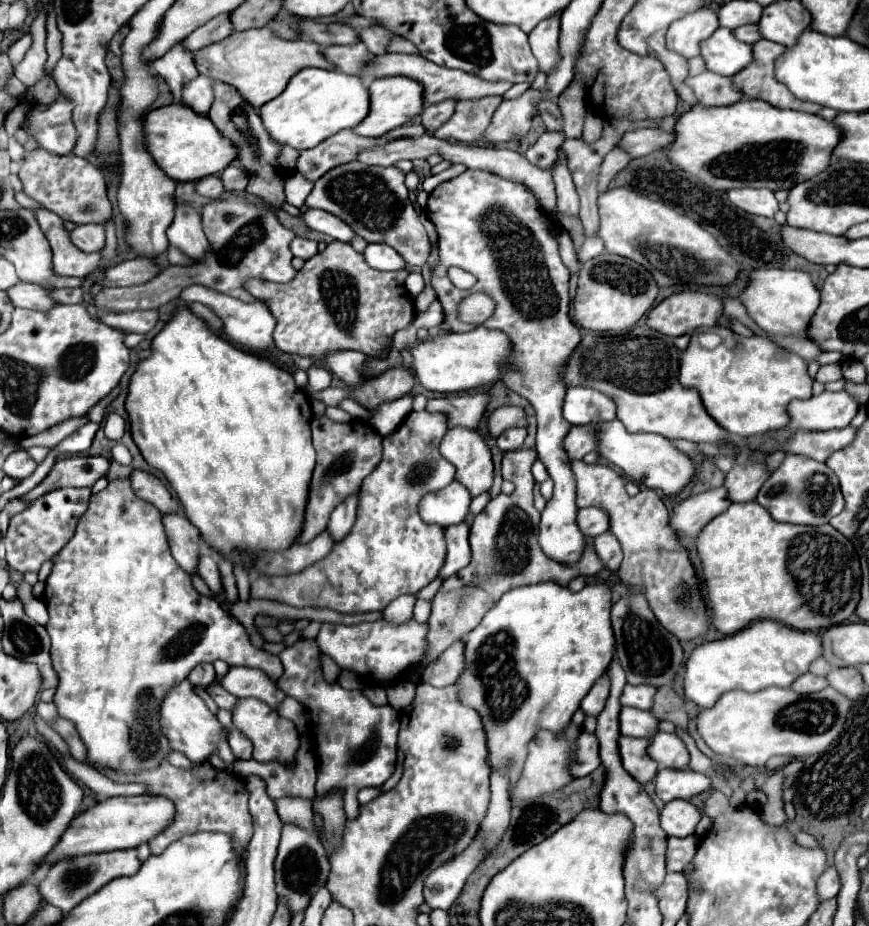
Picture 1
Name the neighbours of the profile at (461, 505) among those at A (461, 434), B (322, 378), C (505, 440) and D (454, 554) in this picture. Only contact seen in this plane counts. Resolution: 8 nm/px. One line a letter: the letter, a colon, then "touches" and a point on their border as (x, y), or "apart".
A: touches (464, 487)
B: apart
C: apart
D: touches (454, 524)

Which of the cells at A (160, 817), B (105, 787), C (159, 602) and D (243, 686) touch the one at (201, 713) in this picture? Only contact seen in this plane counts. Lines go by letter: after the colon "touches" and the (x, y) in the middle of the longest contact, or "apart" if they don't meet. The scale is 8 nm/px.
A: apart
B: apart
C: touches (158, 714)
D: apart

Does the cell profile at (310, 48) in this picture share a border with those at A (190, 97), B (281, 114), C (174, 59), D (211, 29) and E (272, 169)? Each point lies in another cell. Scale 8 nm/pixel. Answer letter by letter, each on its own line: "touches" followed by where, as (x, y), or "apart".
A: touches (206, 76)
B: touches (291, 78)
C: touches (195, 64)
D: touches (214, 43)
E: touches (238, 92)

